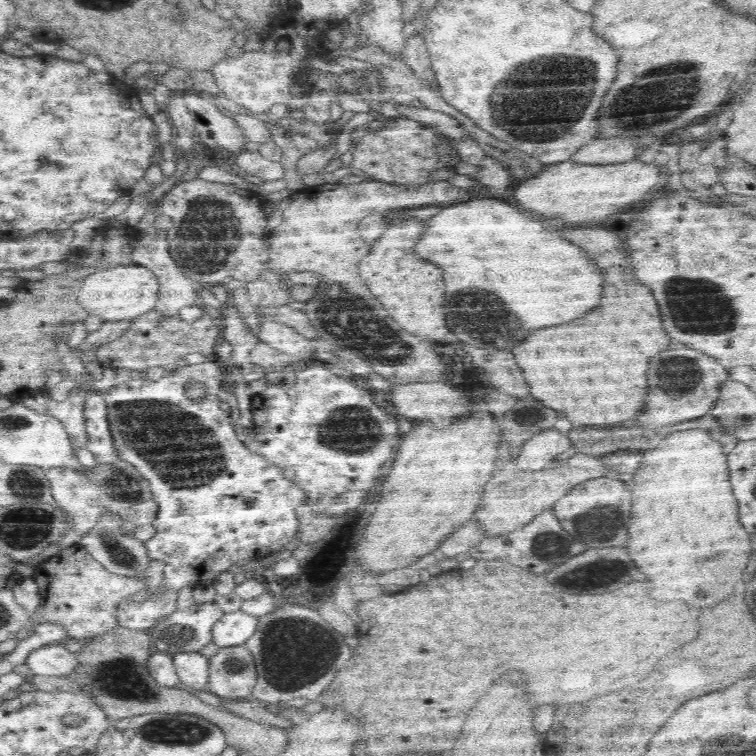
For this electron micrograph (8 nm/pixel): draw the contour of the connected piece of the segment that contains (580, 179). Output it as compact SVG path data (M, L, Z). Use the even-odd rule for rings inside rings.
M570 158L566 162L548 165L534 178L520 181L513 193L514 200L526 210L540 212L546 220L588 224L620 212L644 194L653 195L662 183L661 170L654 163L644 164L636 159L616 165L588 166Z

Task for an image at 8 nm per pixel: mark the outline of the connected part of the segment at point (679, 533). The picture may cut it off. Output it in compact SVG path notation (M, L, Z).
M704 430L670 434L658 448L646 452L642 466L634 474L632 494L638 496L632 502L630 522L626 526L630 532L628 552L632 560L636 558L636 568L652 582L650 598L654 600L680 600L694 608L714 606L734 592L734 584L740 582L740 574L748 566L748 556L752 554L750 536L740 524L738 501L729 481L727 454L722 454L718 442Z

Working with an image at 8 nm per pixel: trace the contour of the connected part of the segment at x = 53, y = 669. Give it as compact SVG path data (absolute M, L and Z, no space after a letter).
M53 643L34 650L25 661L24 671L28 675L64 677L79 666L78 658L66 650L64 644Z

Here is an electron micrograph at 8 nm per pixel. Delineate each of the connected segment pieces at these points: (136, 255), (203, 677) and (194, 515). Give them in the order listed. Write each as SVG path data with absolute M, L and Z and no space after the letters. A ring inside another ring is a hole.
M158 229L156 239L151 244L138 244L134 252L130 253L130 260L136 265L145 266L156 275L162 292L157 298L154 311L159 316L172 316L184 306L198 305L200 299L195 284L178 272L165 236L166 231Z
M174 654L173 662L183 688L189 691L208 691L209 660L202 654Z
M208 360L206 364L182 366L176 374L165 372L156 382L144 377L132 379L102 392L114 449L119 458L132 463L150 482L153 500L158 503L156 518L152 522L158 534L147 540L145 545L150 559L165 563L164 579L158 591L142 602L126 598L116 608L119 628L146 632L156 626L183 605L177 597L181 589L190 591L195 586L206 585L198 580L205 570L228 570L232 564L242 564L256 557L266 558L274 552L282 552L283 546L297 543L300 522L296 517L296 508L306 500L306 493L296 482L284 478L284 472L278 466L266 462L266 458L236 440L228 414L220 410L218 392L222 392L222 380L222 366ZM188 380L206 384L208 396L202 402L192 402L192 398L188 398L188 390L184 390L184 382Z

